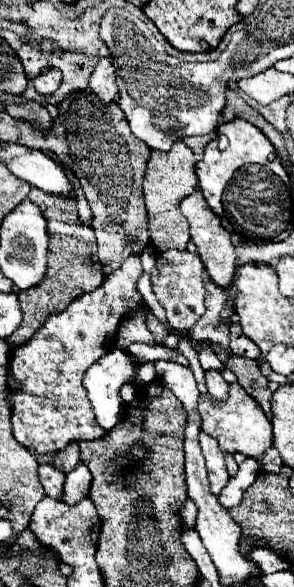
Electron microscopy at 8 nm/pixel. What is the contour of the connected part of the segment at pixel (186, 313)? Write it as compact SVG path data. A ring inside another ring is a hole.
M167 250L157 256L157 264L151 270L153 292L155 292L155 298L159 300L159 304L165 308L169 324L179 332L191 330L195 326L195 322L199 320L199 316L203 316L203 312L205 312L205 302L203 302L205 280L203 278L205 278L205 266L195 252Z

